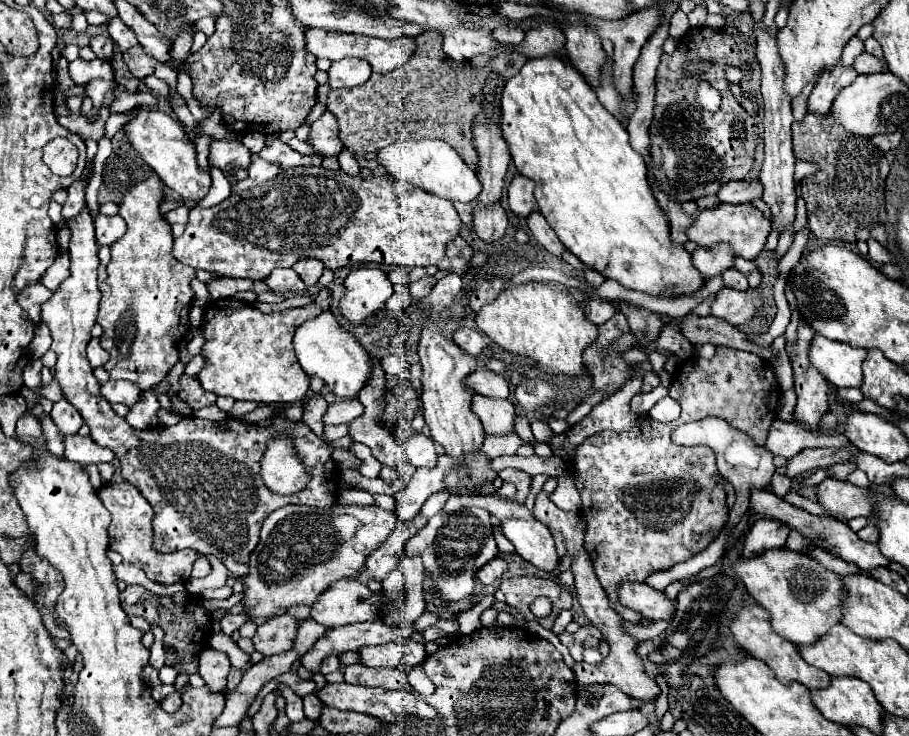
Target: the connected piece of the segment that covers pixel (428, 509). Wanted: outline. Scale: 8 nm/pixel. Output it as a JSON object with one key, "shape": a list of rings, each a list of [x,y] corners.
{"shape":[[[441,491],[431,495],[424,503],[420,511],[421,515],[427,517],[427,519],[433,517],[442,510],[443,505],[445,505],[449,497],[450,493],[447,491]]]}

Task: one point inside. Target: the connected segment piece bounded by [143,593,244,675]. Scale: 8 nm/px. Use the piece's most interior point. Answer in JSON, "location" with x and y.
{"location":[187,627]}

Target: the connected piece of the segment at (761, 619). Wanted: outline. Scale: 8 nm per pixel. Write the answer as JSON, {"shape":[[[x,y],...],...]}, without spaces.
{"shape":[[[745,605],[743,611],[733,619],[731,631],[733,631],[735,639],[739,641],[739,645],[745,651],[749,651],[755,659],[765,661],[777,673],[781,683],[791,685],[793,681],[797,681],[797,683],[805,685],[807,689],[825,689],[825,687],[829,687],[831,685],[831,677],[827,673],[823,673],[821,669],[815,669],[809,663],[805,663],[803,657],[799,655],[797,647],[791,641],[787,641],[785,637],[781,637],[781,635],[777,635],[773,631],[769,619],[771,619],[771,615],[761,605]]]}

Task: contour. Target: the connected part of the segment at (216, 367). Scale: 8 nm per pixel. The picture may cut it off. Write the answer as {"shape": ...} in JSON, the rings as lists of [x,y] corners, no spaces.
{"shape":[[[237,299],[211,301],[205,307],[205,319],[203,319],[205,343],[201,347],[201,355],[205,357],[205,365],[197,375],[199,383],[203,385],[205,391],[211,391],[215,395],[227,395],[233,399],[243,399],[243,401],[283,405],[283,403],[295,403],[305,399],[309,391],[309,377],[297,363],[297,355],[293,349],[293,335],[297,327],[301,327],[309,319],[315,319],[319,313],[321,309],[315,303],[299,309],[261,313],[257,307],[249,307],[249,303]]]}

